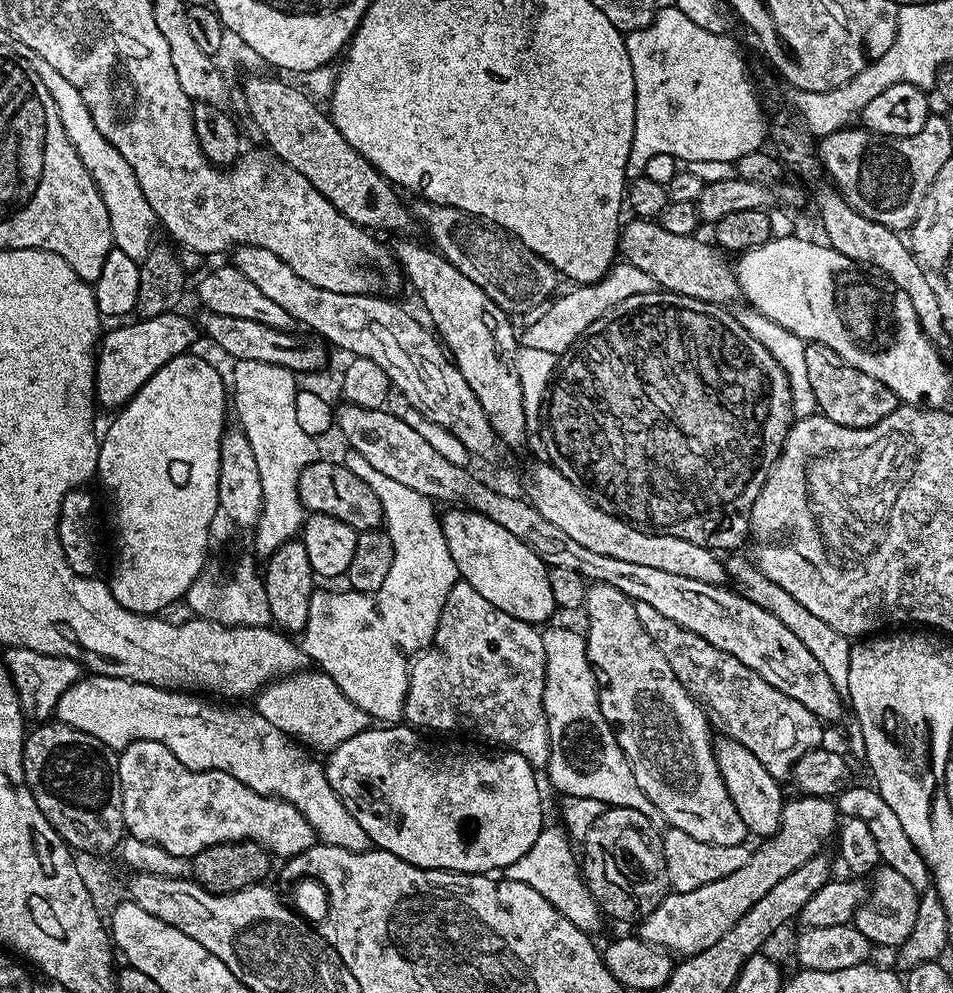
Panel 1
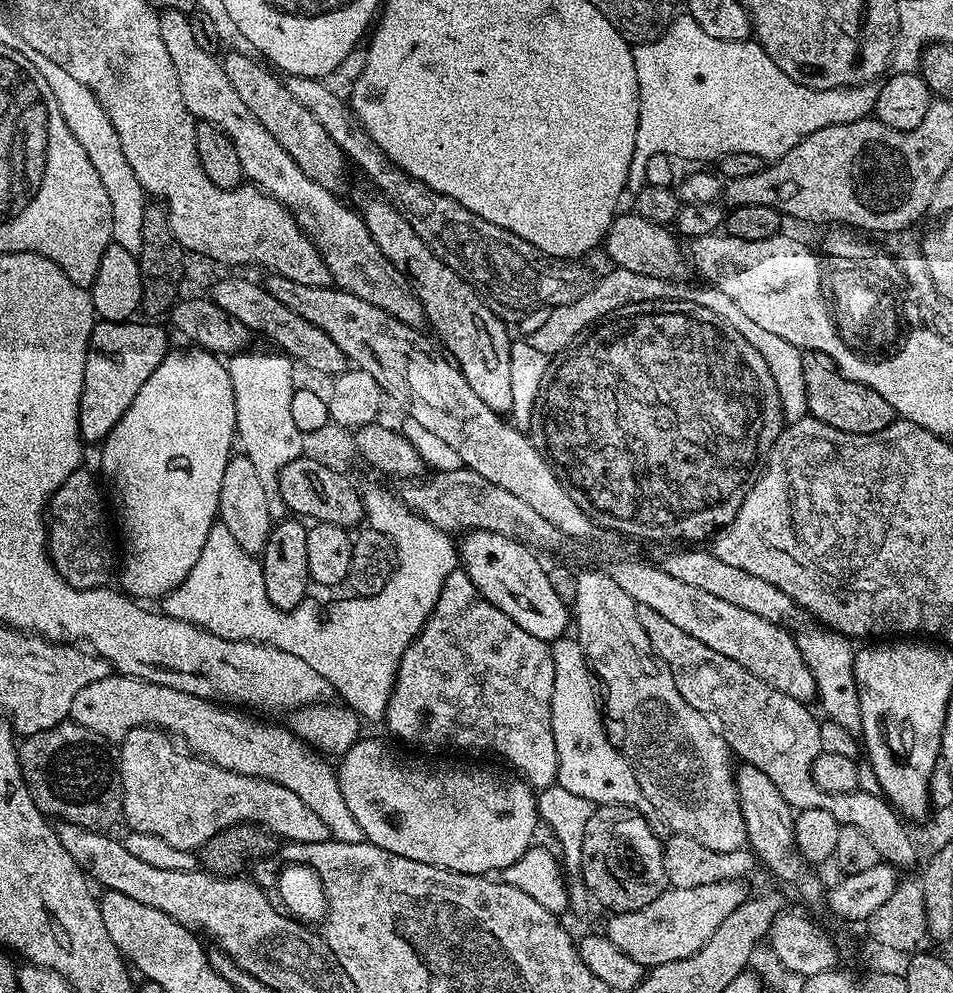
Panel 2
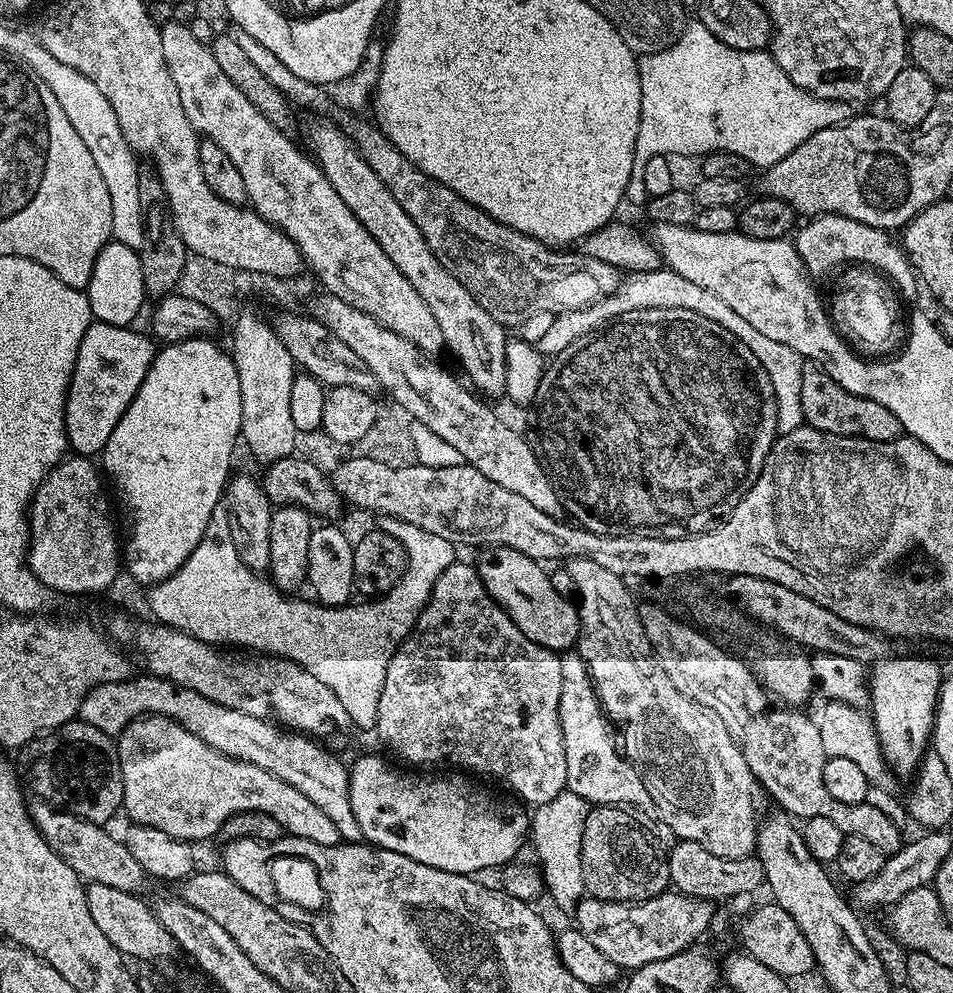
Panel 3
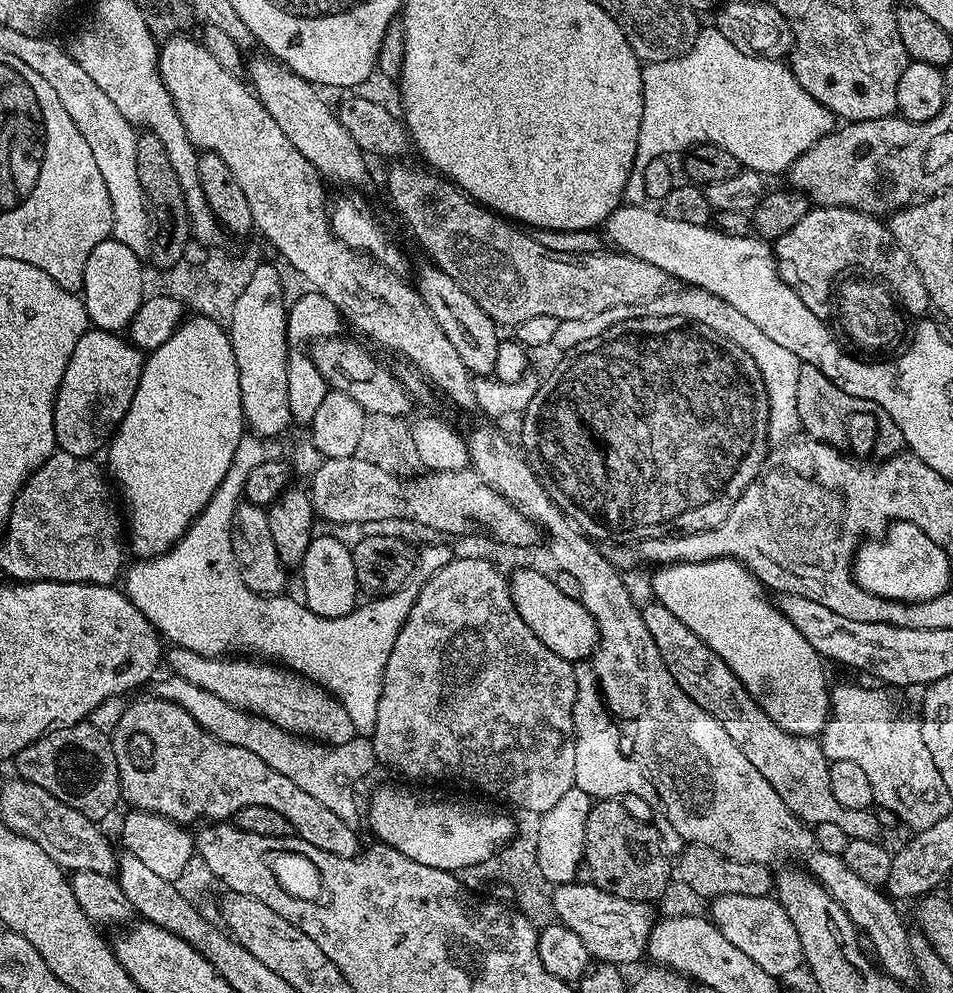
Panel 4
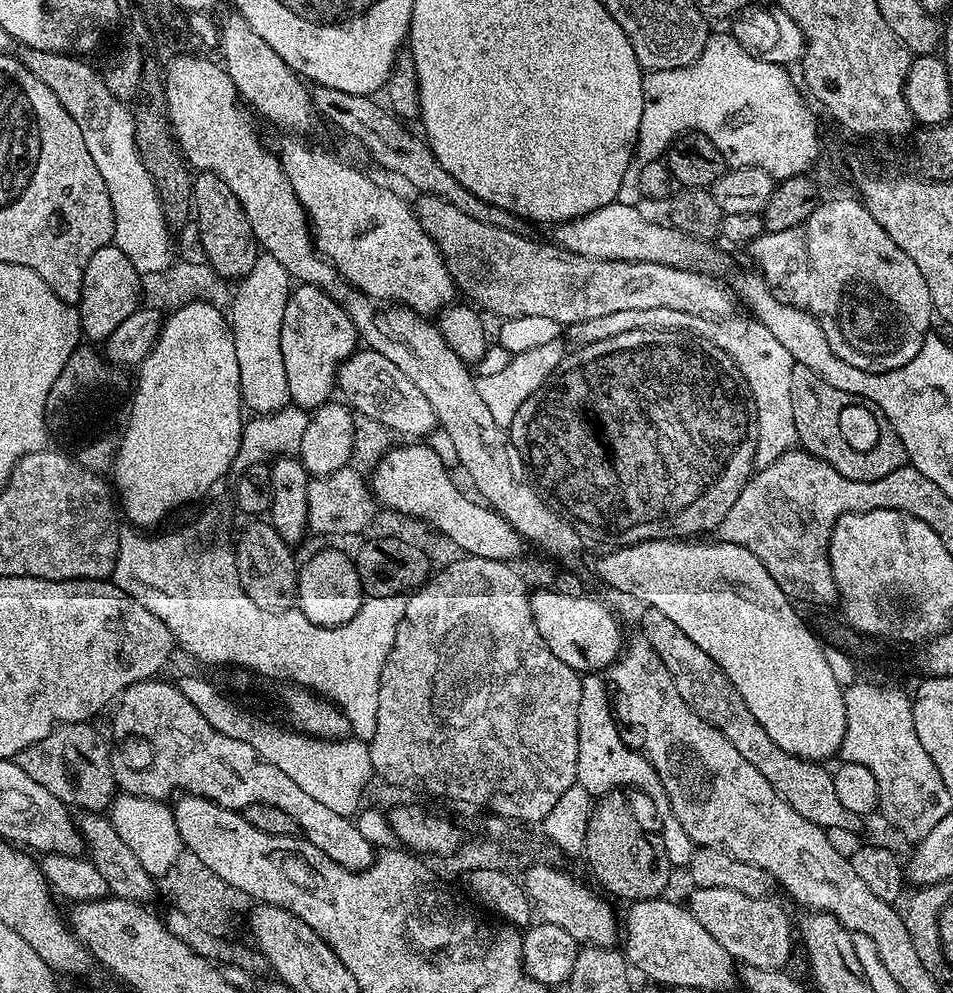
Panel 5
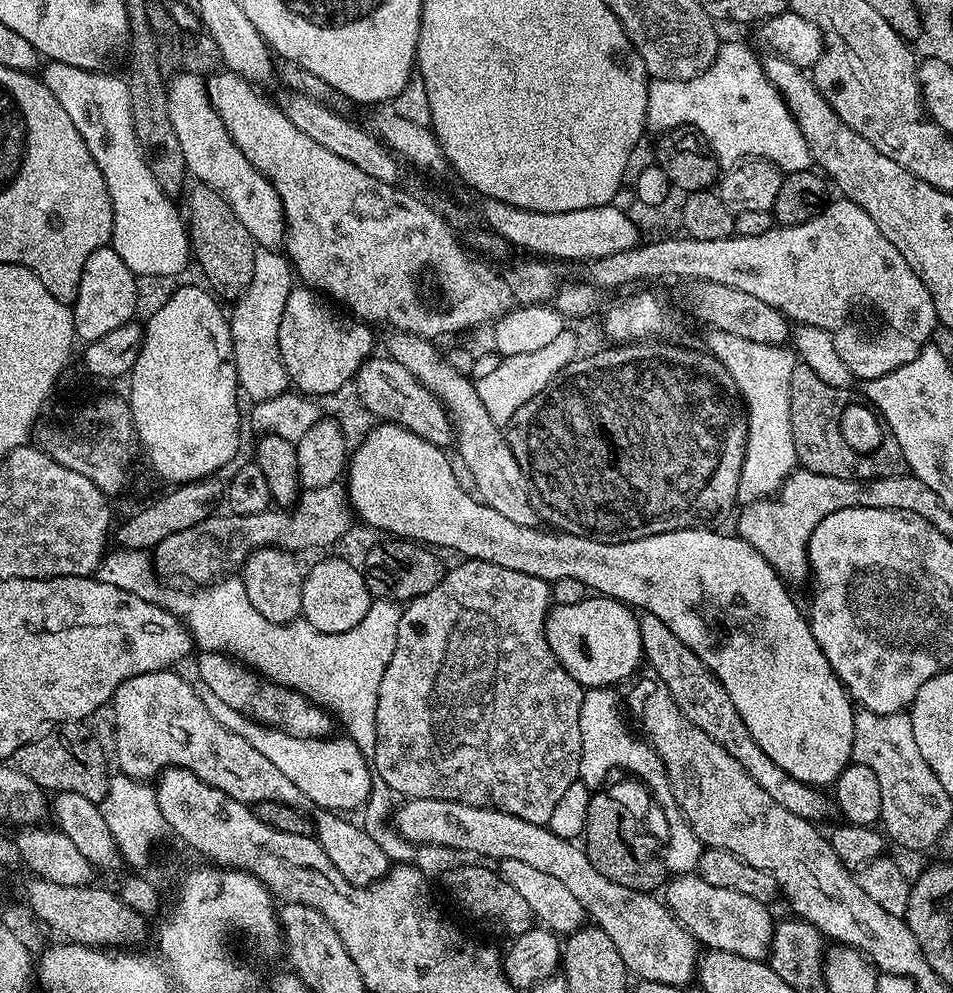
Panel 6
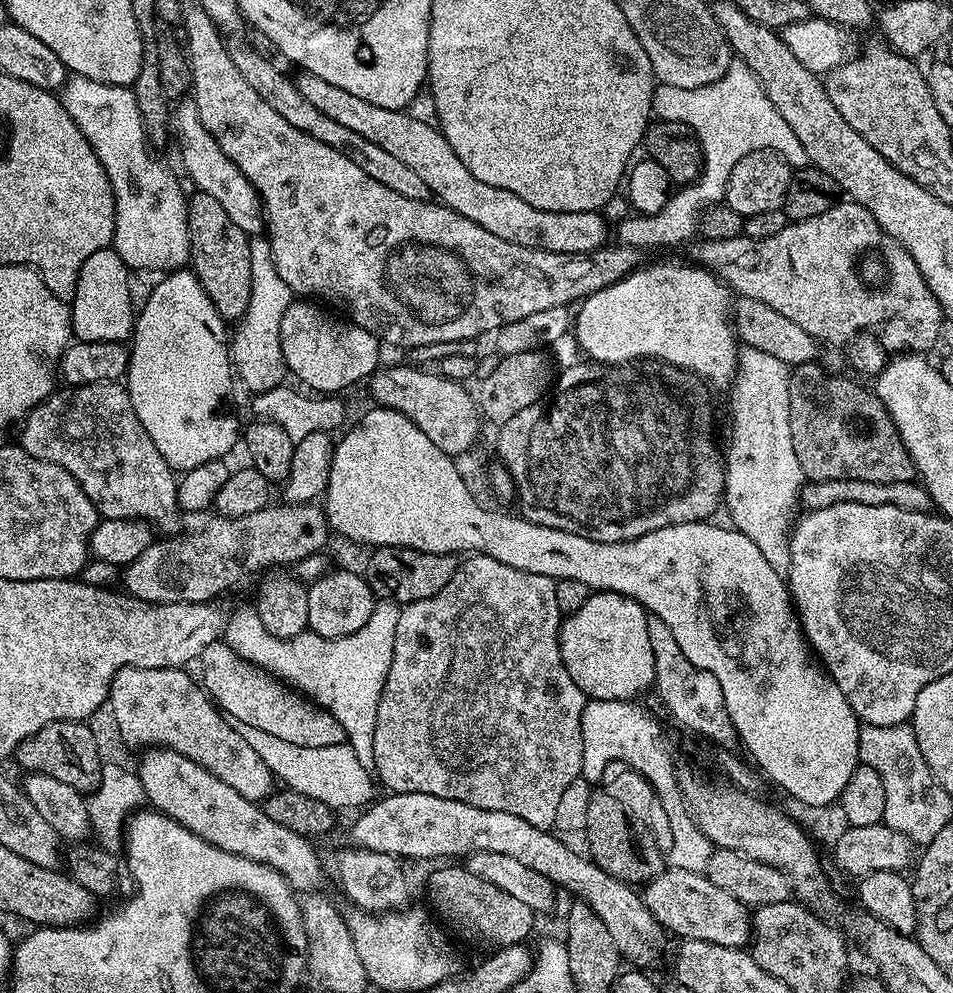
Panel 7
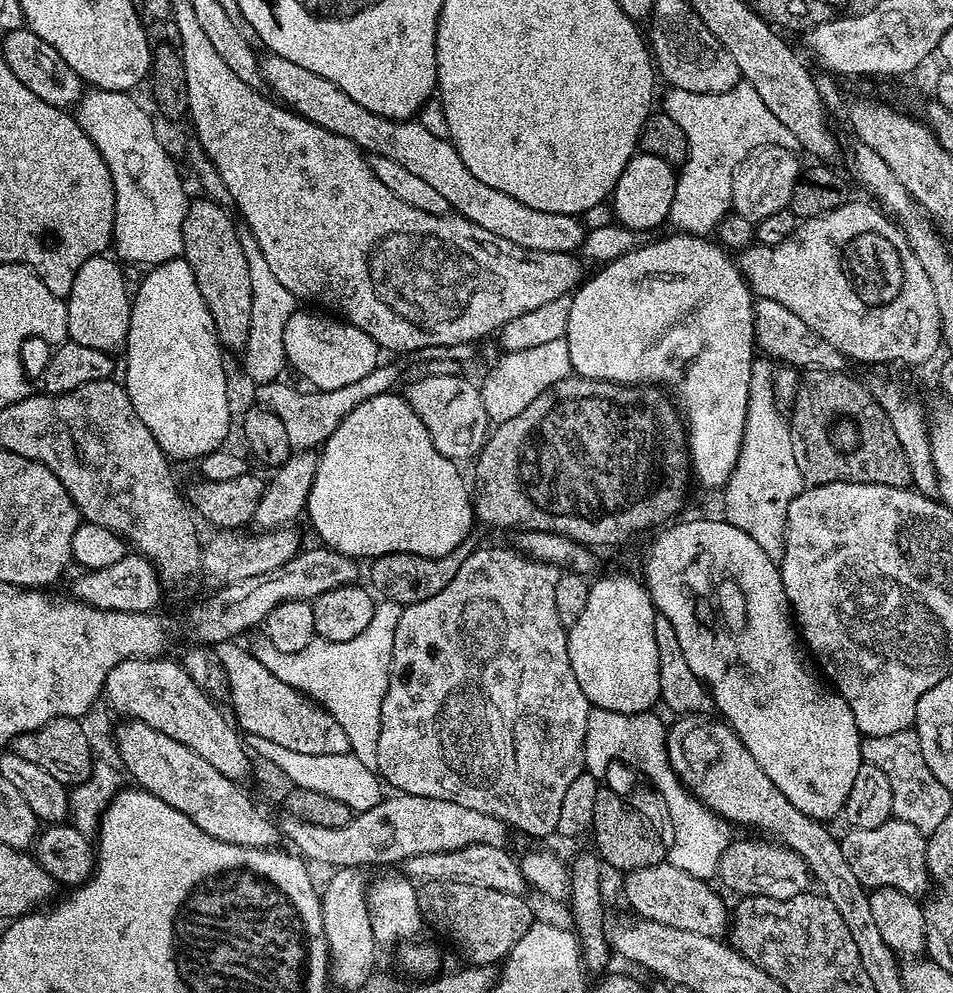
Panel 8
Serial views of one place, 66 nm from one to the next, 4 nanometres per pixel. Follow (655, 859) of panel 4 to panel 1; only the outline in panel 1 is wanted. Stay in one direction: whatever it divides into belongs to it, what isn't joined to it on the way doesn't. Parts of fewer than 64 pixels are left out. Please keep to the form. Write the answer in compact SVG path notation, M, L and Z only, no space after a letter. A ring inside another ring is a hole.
M605 807L582 841L582 875L605 917L639 922L668 897L664 852L648 829L649 817L638 810Z

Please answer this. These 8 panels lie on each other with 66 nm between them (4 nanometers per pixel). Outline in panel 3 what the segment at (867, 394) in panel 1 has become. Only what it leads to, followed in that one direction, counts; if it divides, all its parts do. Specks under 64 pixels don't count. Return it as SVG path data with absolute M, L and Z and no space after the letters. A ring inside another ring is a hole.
M811 362L802 366L802 414L807 427L839 436L859 436L866 440L877 440L881 444L902 434L898 418L890 414L886 406L878 406L878 402L870 398L842 390L842 386L838 386L830 374L826 374L820 365Z

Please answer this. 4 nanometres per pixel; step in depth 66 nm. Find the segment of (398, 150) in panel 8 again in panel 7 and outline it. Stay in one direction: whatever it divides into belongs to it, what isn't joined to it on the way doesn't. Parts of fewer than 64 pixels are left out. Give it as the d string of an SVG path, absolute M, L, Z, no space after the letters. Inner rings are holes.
M301 71L295 77L294 83L298 94L310 102L317 110L322 110L326 118L334 118L341 126L346 126L354 130L354 134L362 134L362 138L367 138L382 150L388 151L394 158L400 159L410 170L418 173L418 178L426 182L429 193L439 203L444 204L450 210L462 214L462 218L470 218L482 230L490 230L497 238L506 238L506 242L514 242L518 246L530 246L534 250L550 250L554 254L582 254L592 252L595 248L603 248L610 240L610 226L603 220L600 212L555 212L554 210L538 210L530 206L530 202L522 202L518 194L510 194L510 190L498 190L498 186L489 186L486 182L478 182L470 170L466 170L466 165L462 163L462 158L450 150L450 142L440 133L439 127L426 126L425 123L418 122L412 118L407 110L386 110L382 106L374 106L374 102L366 102L366 98L354 98L354 94L349 94L347 90L341 90L339 86L330 86L330 82L322 82L314 74Z

